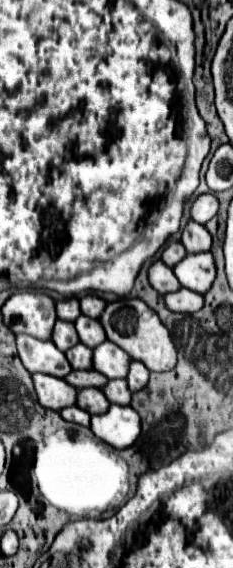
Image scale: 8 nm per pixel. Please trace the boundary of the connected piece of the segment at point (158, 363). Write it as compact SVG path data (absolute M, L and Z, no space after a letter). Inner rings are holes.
M125 297L109 303L99 321L105 327L107 339L127 351L131 359L141 361L149 371L171 371L177 365L177 349L169 329L161 323L157 313L149 309L141 299Z

